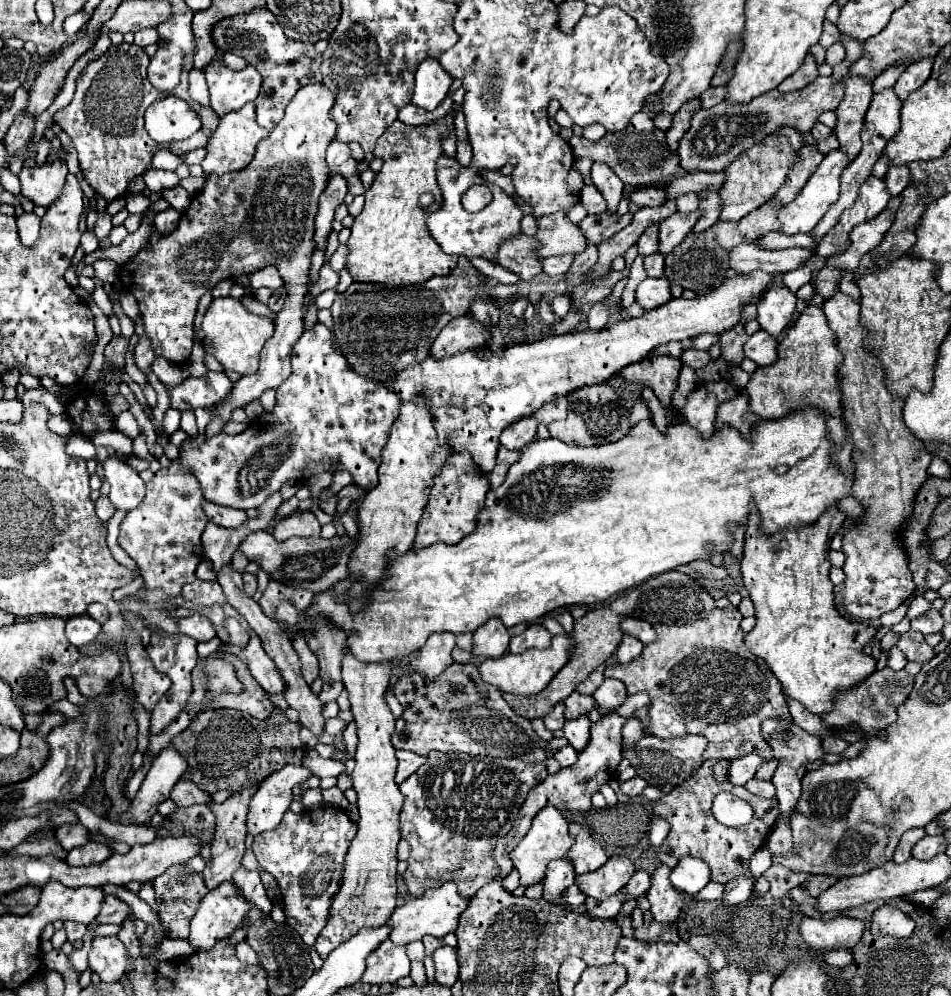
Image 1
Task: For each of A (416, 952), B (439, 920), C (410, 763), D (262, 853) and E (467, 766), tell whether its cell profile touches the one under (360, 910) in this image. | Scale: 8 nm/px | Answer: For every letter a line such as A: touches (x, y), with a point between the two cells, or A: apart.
A: apart
B: touches (391, 913)
C: touches (396, 768)
D: touches (339, 885)
E: touches (400, 810)

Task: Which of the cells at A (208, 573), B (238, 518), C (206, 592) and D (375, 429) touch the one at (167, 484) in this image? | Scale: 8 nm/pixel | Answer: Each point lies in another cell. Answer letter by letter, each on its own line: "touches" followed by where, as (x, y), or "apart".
A: touches (196, 568)
B: touches (204, 510)
C: touches (186, 584)
D: touches (194, 476)

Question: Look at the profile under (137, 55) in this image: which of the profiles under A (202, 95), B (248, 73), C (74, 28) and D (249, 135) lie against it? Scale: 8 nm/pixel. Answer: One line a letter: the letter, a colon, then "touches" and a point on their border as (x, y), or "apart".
A: touches (189, 93)
B: touches (214, 111)
C: apart
D: touches (213, 132)

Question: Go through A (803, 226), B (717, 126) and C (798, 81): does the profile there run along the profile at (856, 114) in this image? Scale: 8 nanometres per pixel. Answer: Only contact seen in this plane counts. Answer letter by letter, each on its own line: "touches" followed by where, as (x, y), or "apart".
A: touches (844, 153)
B: touches (842, 96)
C: apart

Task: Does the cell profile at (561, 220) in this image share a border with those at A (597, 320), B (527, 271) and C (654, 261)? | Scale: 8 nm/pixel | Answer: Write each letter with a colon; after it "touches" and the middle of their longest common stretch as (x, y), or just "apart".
A: apart
B: touches (538, 254)
C: apart

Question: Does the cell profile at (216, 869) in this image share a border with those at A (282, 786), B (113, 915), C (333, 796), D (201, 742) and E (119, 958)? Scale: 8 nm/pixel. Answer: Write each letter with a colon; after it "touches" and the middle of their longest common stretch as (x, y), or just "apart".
A: touches (248, 809)
B: apart
C: apart
D: touches (245, 788)
E: apart

